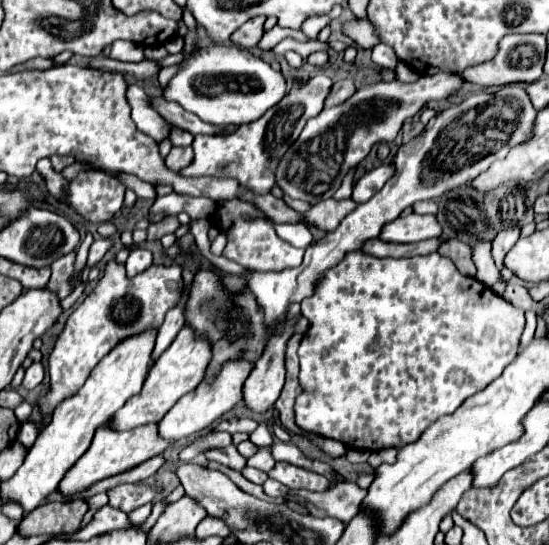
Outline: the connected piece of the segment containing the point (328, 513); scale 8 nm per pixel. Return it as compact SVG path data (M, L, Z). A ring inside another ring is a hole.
M267 479L263 483L267 495L277 497L283 495L291 501L299 501L313 517L337 517L343 523L349 523L353 515L357 515L361 501L367 495L367 489L361 489L357 483L331 483L329 489L323 491L291 491L281 483Z

